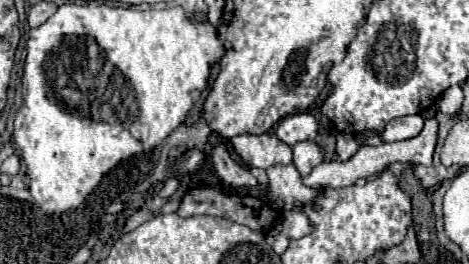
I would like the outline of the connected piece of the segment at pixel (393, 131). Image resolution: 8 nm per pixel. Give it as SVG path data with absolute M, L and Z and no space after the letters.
M419 114L415 116L403 116L403 118L395 118L391 120L385 130L381 132L383 142L397 142L397 140L407 140L413 138L421 132L423 128L423 120Z

